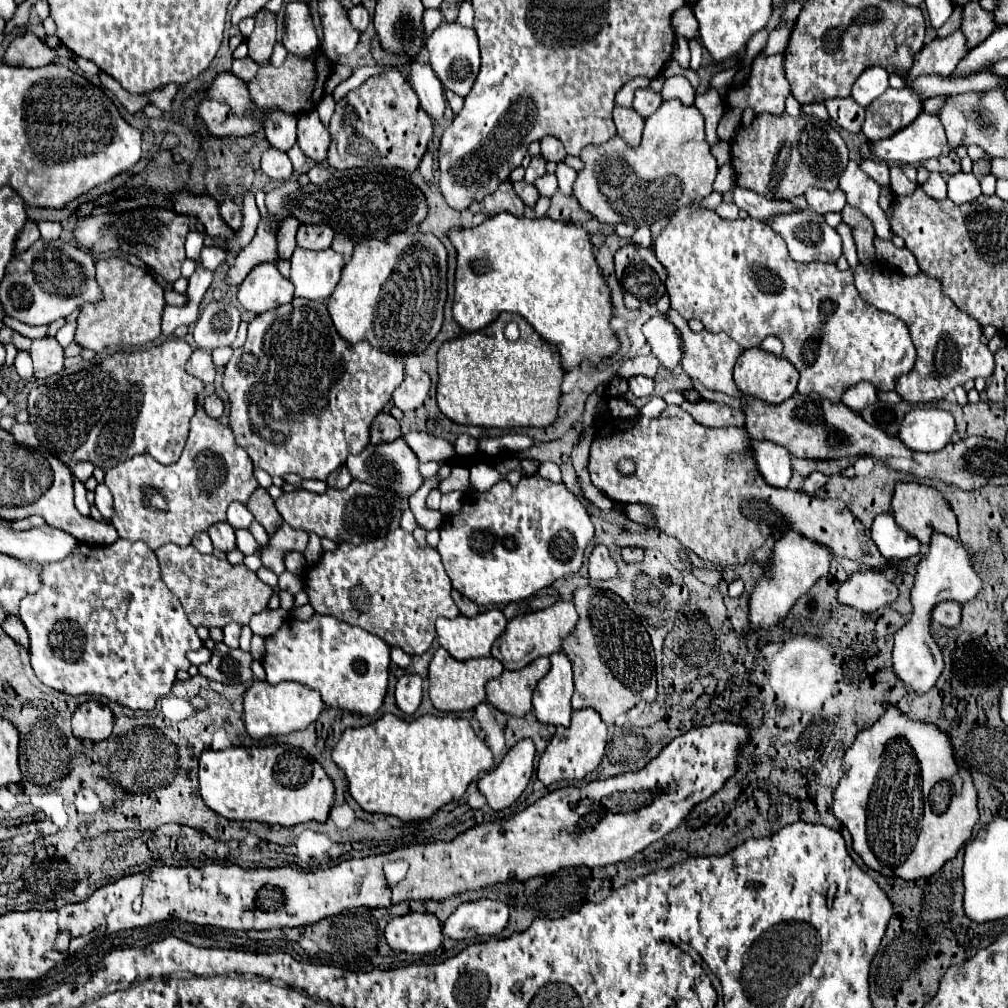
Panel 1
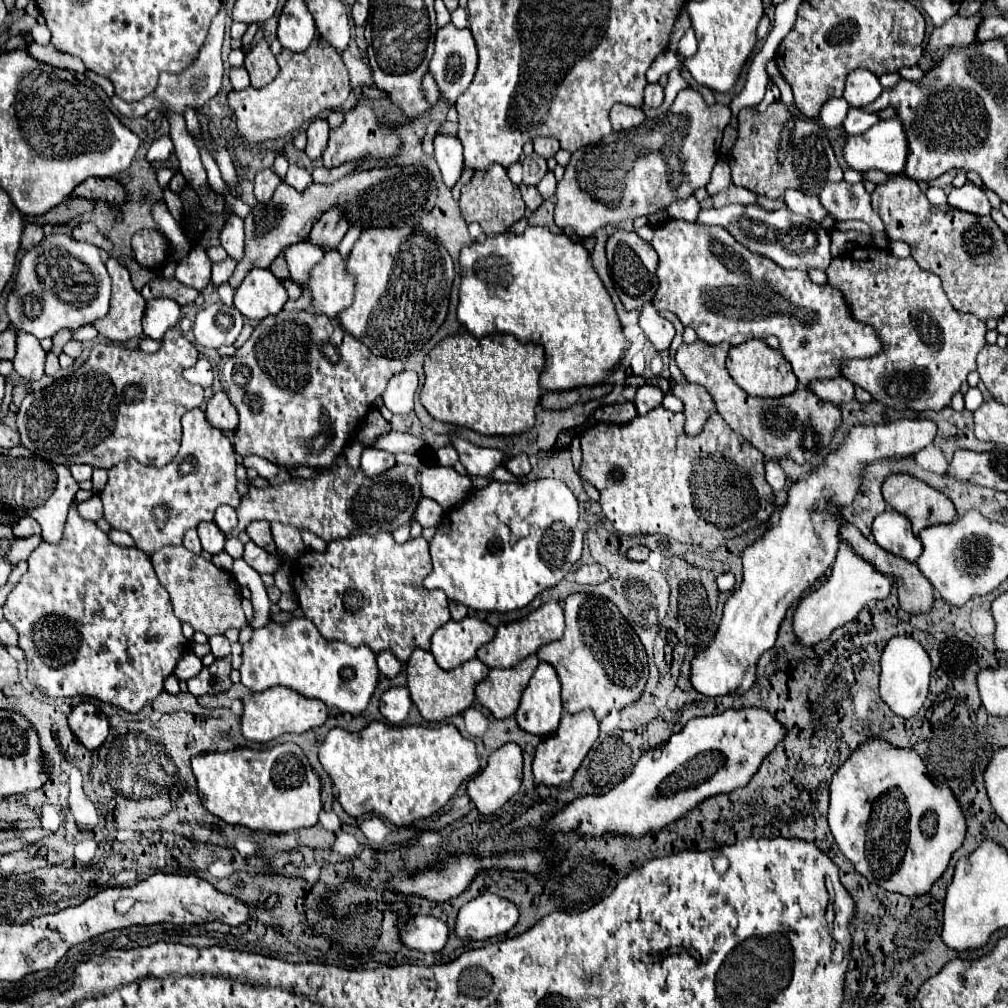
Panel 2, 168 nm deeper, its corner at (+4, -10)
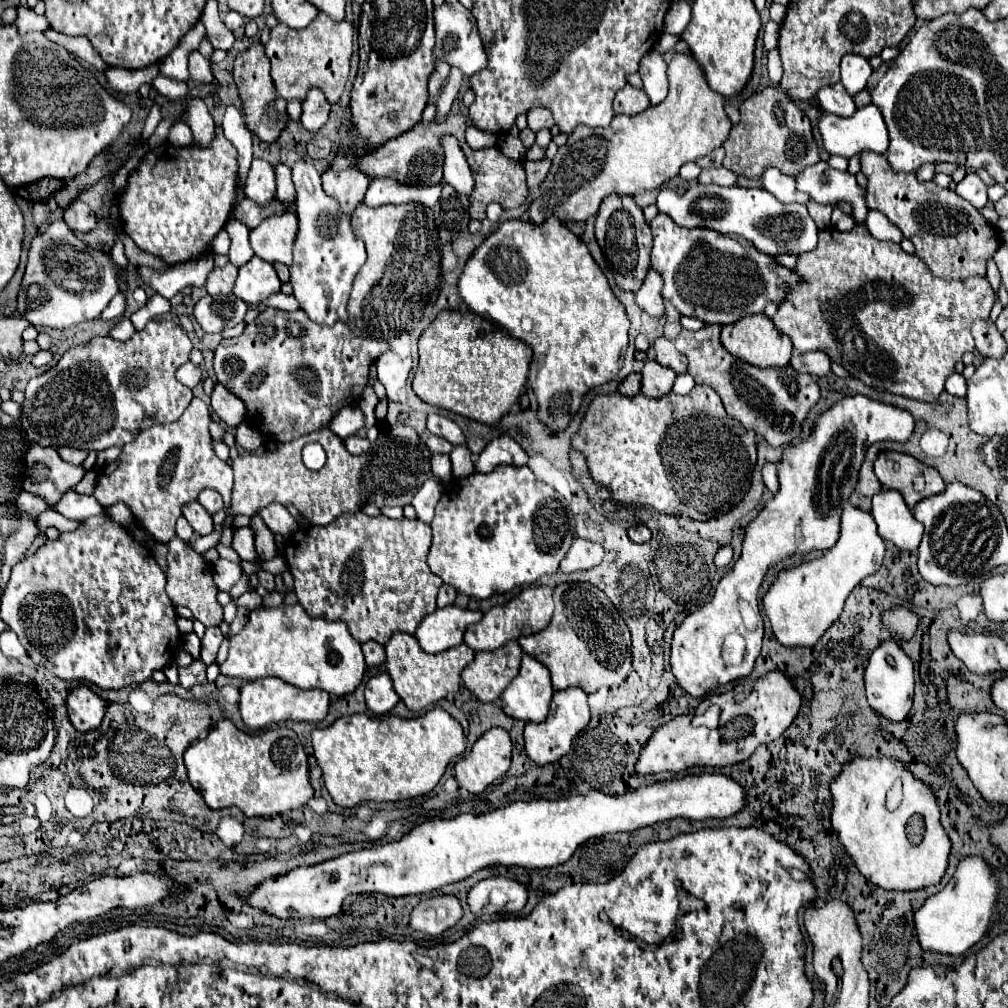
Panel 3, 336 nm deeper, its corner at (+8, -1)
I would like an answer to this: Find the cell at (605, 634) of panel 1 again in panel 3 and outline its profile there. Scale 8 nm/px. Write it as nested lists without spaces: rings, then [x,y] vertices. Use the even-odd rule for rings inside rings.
[[[565,582],[553,590],[555,612],[549,626],[517,640],[523,652],[537,658],[551,672],[555,690],[577,686],[587,694],[601,686],[621,684],[631,670],[631,636],[613,602],[589,582]]]

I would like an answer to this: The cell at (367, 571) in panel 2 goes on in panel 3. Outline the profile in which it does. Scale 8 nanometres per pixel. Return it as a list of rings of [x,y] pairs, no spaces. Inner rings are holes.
[[[343,512],[331,524],[307,526],[293,532],[285,540],[283,556],[293,574],[299,604],[309,612],[309,616],[345,622],[357,642],[375,640],[387,644],[389,634],[393,632],[415,634],[419,620],[437,608],[435,598],[443,582],[427,566],[431,538],[431,526],[421,520],[391,520],[387,516],[371,518],[363,512]]]

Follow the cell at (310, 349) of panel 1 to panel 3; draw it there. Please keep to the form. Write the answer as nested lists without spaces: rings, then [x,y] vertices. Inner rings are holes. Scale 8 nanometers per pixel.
[[[265,308],[255,322],[247,324],[245,332],[237,338],[225,338],[215,350],[213,368],[217,380],[237,394],[247,406],[247,418],[257,420],[263,432],[277,432],[281,442],[289,442],[301,434],[325,428],[333,414],[337,414],[347,404],[357,404],[361,392],[367,386],[369,368],[381,352],[389,346],[383,340],[357,338],[349,332],[345,324],[321,326],[313,324],[305,312],[281,312],[275,308]]]

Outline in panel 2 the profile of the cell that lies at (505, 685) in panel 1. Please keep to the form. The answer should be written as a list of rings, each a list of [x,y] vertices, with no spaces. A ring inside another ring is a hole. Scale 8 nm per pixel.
[[[533,655],[511,669],[491,669],[489,677],[477,685],[477,701],[497,719],[513,717],[537,665],[539,659]]]

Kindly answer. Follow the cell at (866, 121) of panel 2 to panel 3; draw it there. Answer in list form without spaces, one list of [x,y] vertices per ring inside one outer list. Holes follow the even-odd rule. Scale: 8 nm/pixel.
[[[835,82],[831,86],[825,86],[817,92],[817,102],[825,112],[833,112],[837,116],[851,116],[857,108],[853,104],[853,98],[845,92],[841,82]]]

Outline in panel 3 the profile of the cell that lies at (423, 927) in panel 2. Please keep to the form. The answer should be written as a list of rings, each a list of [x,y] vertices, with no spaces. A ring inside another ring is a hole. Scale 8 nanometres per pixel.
[[[433,896],[419,902],[411,914],[411,926],[429,936],[439,936],[447,928],[455,926],[463,916],[463,908],[457,896]]]

